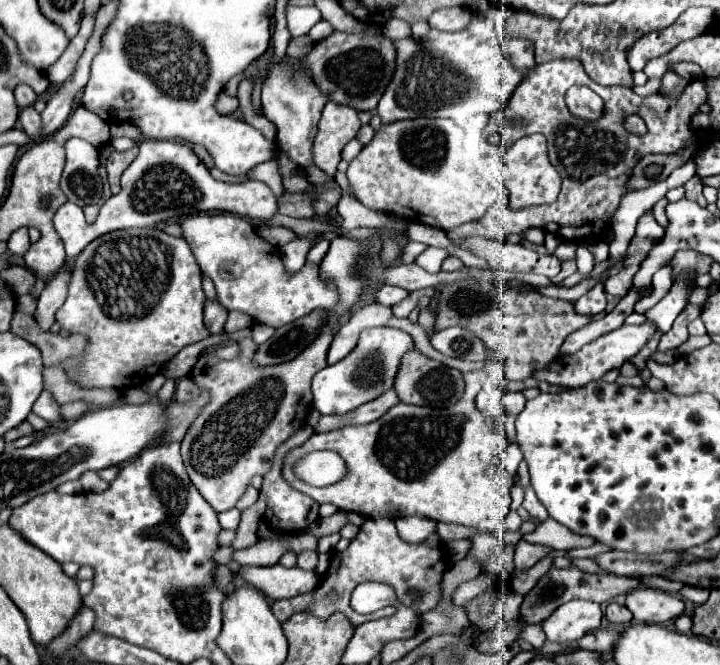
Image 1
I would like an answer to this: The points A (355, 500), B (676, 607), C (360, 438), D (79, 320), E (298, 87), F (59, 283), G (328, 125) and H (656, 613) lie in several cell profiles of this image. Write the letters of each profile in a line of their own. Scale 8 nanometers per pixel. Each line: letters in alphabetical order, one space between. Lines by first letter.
A C
B H
D
E
F
G

